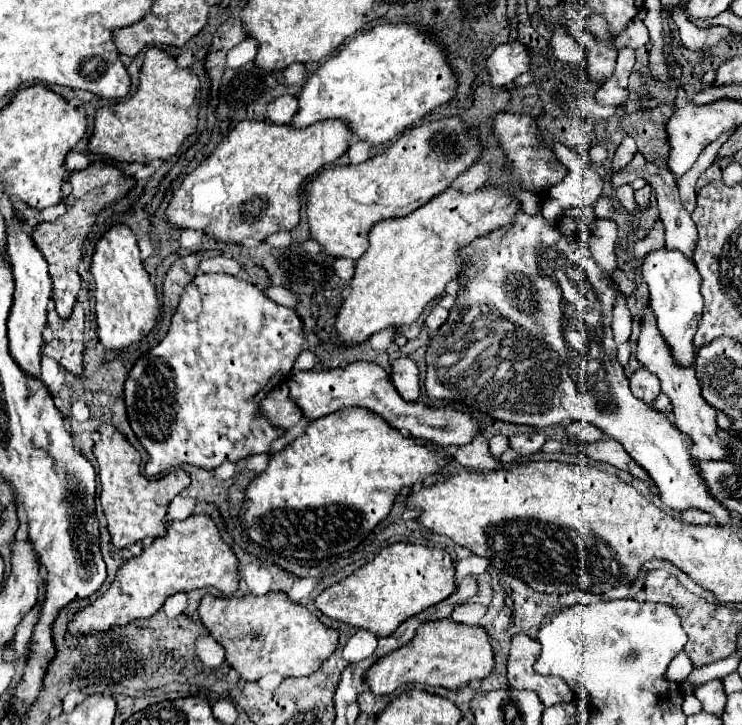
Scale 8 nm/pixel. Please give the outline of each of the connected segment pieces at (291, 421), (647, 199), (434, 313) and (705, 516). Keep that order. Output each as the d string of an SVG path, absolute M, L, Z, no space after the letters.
M287 383L275 387L275 389L265 397L265 401L261 403L261 413L267 415L273 425L283 427L285 431L291 429L291 427L303 417L299 405L289 397L289 387L287 387Z
M645 185L643 189L635 191L635 201L637 201L639 209L649 209L649 203L651 203L651 185Z
M433 307L431 309L431 313L427 315L427 319L425 319L425 326L427 326L431 331L437 331L445 321L447 321L447 309L443 309L443 307Z
M685 509L685 511L681 511L681 519L691 525L709 525L711 513L707 513L707 511L703 513L701 509Z

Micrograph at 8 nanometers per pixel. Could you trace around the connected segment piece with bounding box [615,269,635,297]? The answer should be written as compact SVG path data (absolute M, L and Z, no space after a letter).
M615 269L615 279L619 281L619 287L621 287L621 291L623 291L623 295L625 297L634 294L635 291L635 283L633 281L629 281L627 277L625 277L625 273L621 271L621 269Z

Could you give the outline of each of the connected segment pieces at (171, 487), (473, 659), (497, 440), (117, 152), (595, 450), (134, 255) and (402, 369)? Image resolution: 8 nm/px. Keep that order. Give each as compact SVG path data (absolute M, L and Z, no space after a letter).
M99 427L101 441L95 445L93 453L99 463L99 479L101 479L101 505L105 517L109 521L111 541L117 549L123 549L131 543L137 543L145 537L165 537L167 527L167 509L175 495L179 495L185 487L189 487L191 477L181 467L165 475L163 479L147 479L141 475L141 455L139 451L113 427Z
M439 619L421 625L417 629L417 637L397 649L397 653L389 653L365 673L365 681L375 695L389 695L397 687L407 683L427 683L441 685L447 689L467 687L473 679L485 679L493 671L495 651L491 645L491 635L483 627L459 625L451 619Z
M495 435L495 437L489 439L489 449L491 449L491 453L497 457L497 455L501 455L503 451L509 449L509 439L507 439L505 435Z
M151 47L145 53L137 93L97 111L89 151L107 155L117 163L151 163L153 159L173 157L199 125L199 93L201 81L191 69L177 67L175 57Z
M603 435L601 441L597 441L597 443L593 443L593 445L587 445L585 451L587 451L587 455L589 455L591 459L597 459L597 461L609 463L609 465L613 465L613 467L617 467L617 469L621 469L621 471L627 471L627 473L631 473L633 477L641 479L645 485L651 487L653 481L649 479L649 473L647 473L645 469L641 469L641 465L637 465L637 463L629 457L629 453L625 453L625 449L621 449L621 443L613 441L611 437L605 437L605 435Z
M125 225L111 227L97 243L91 275L95 279L97 337L105 349L125 349L141 341L159 319L159 299L149 273L143 269L133 231Z
M399 357L391 363L391 383L399 391L405 401L417 401L421 395L419 387L419 371L417 365L409 357Z

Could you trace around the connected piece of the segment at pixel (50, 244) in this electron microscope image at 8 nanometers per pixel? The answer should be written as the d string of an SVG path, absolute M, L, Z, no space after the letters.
M95 161L87 169L71 173L69 183L73 187L73 193L65 199L67 215L63 215L51 223L41 223L31 235L37 249L43 253L43 257L49 263L49 273L53 279L53 295L51 297L53 297L57 313L61 317L71 315L75 301L77 301L77 293L81 289L81 277L79 277L77 269L79 269L79 259L83 255L83 241L87 239L91 225L95 225L95 219L101 209L105 209L109 203L123 199L135 187L135 179L125 175L113 163Z

